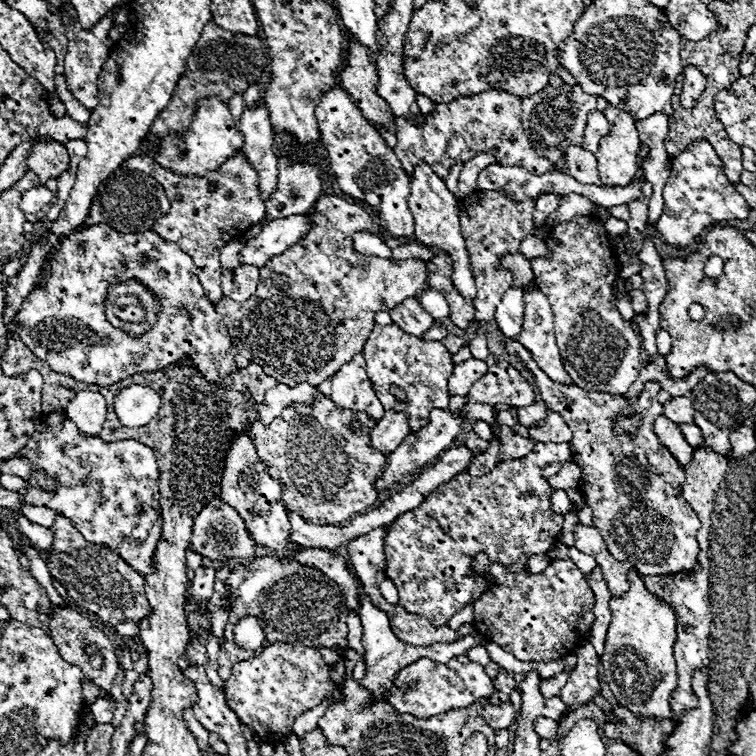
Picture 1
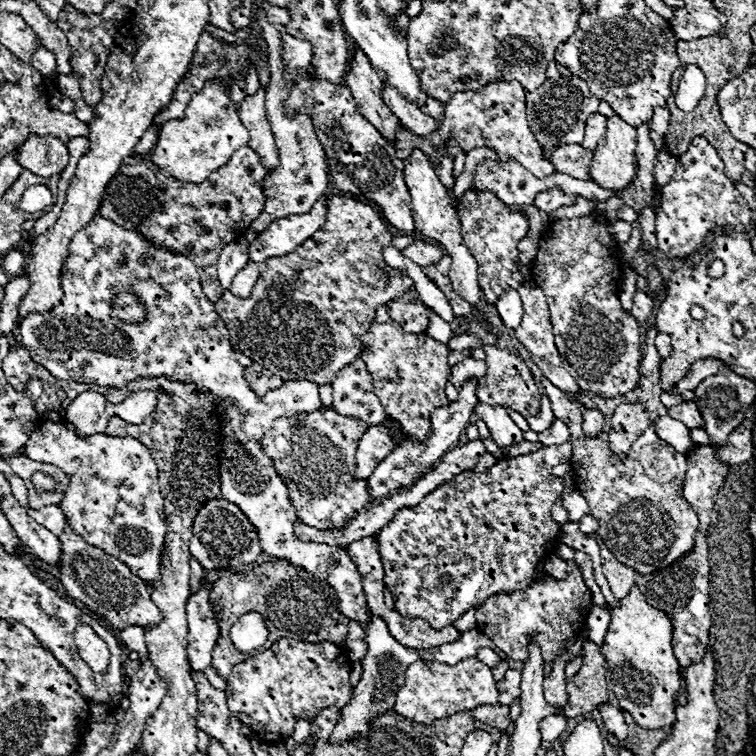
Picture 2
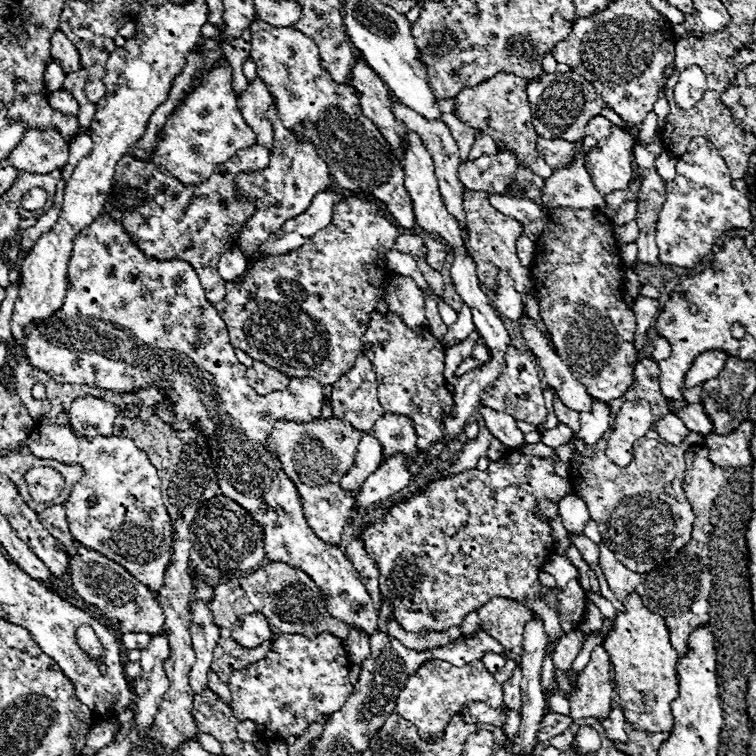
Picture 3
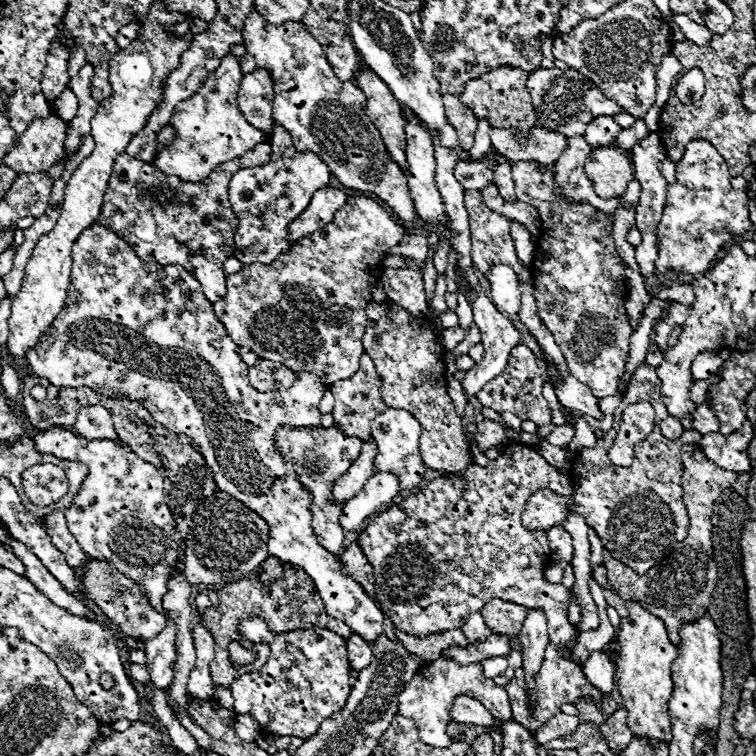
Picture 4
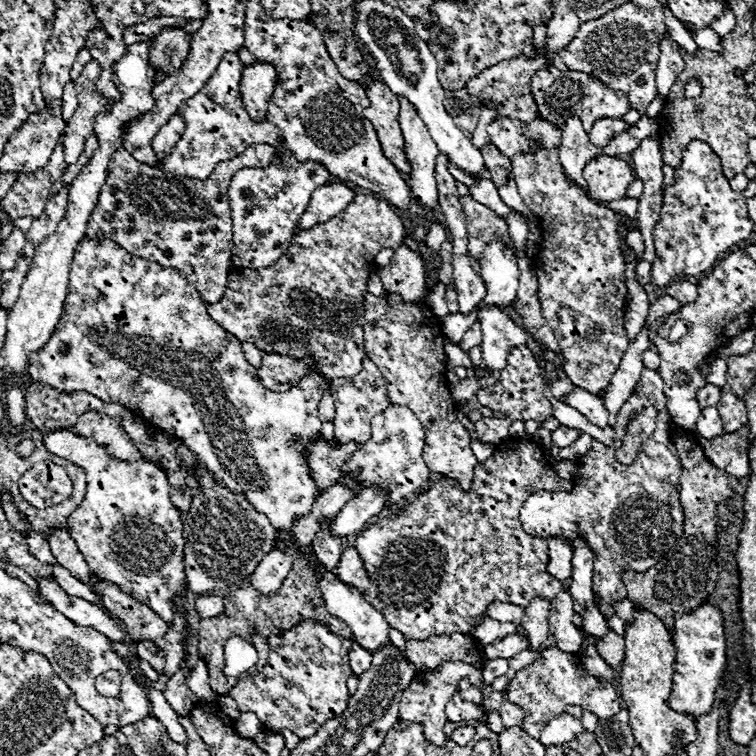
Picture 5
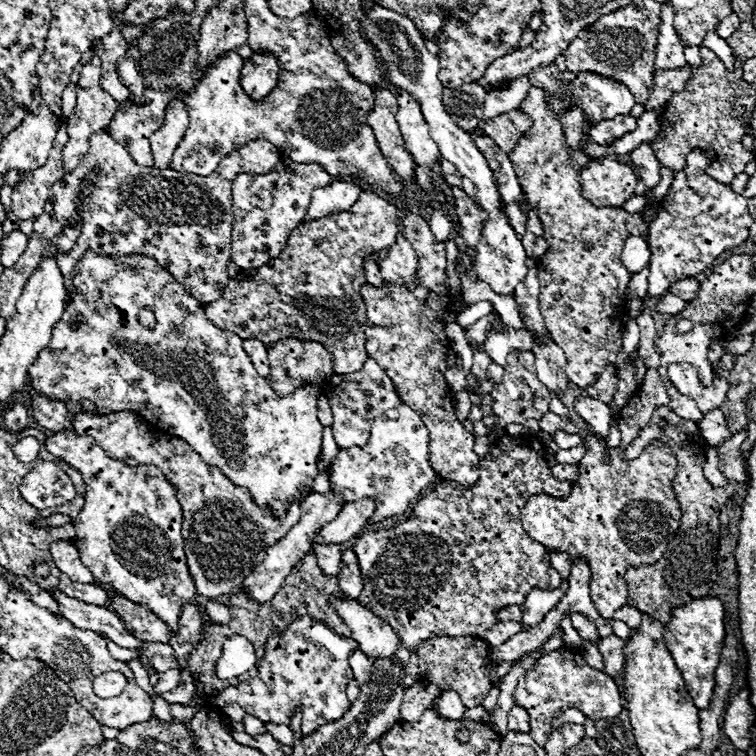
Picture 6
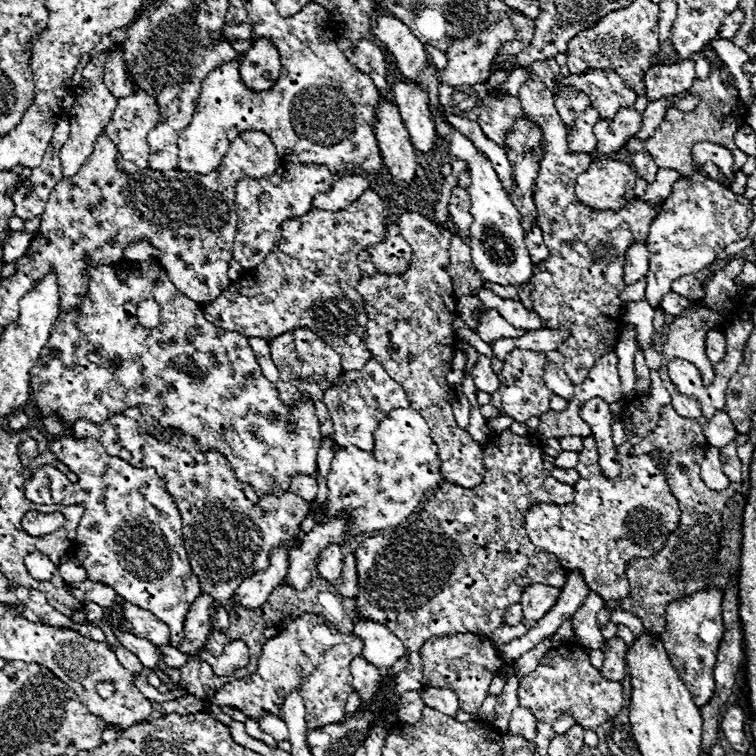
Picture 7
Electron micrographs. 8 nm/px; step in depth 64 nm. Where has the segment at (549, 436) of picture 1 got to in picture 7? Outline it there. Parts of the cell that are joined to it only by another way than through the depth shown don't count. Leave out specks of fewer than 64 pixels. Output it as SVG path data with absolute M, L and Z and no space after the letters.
M564 436L558 440L562 450L572 450L572 452L580 452L582 450L582 438L580 436Z

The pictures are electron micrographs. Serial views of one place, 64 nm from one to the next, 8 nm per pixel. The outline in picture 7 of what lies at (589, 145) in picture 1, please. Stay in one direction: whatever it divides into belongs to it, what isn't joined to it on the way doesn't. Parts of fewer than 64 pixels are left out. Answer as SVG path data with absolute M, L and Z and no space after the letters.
M634 108L620 110L612 120L598 120L594 128L596 136L596 152L598 154L610 154L618 152L630 136L634 136L640 130L640 112Z

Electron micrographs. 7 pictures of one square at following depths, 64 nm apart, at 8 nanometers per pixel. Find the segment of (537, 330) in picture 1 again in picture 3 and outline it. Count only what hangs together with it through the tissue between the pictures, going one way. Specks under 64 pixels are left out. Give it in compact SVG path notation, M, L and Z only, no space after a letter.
M522 316L518 326L520 326L522 338L526 340L528 350L536 358L536 364L542 368L548 386L558 392L562 402L568 404L568 408L574 408L576 412L592 410L592 396L572 376L570 368L562 362L558 352L552 350L548 338L536 328L536 324L528 316Z

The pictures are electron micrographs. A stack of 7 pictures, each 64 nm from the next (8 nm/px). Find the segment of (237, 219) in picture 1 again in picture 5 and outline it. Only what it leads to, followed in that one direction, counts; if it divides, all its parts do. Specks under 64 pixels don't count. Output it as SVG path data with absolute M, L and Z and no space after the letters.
M254 144L240 156L220 162L206 180L192 180L140 164L124 148L110 158L110 182L90 218L90 238L110 238L134 256L178 268L196 284L200 296L212 304L224 296L232 258L232 218L228 182L240 168L264 168L272 162L274 146Z

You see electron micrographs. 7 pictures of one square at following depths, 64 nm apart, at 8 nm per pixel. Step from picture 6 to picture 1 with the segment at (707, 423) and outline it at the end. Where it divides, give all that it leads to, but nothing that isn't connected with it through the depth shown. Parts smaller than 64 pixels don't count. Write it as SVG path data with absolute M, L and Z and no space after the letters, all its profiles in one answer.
M672 396L666 404L664 404L664 416L670 418L676 424L690 424L694 422L694 408L692 402L686 396Z

